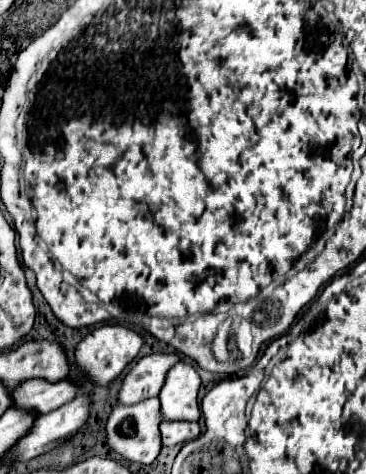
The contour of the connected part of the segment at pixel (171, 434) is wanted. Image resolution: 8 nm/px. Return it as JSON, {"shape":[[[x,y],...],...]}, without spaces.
{"shape":[[[163,421],[161,423],[161,439],[163,445],[167,447],[175,447],[175,445],[183,445],[187,441],[193,441],[201,435],[201,427],[199,423],[189,423],[189,421]]]}

